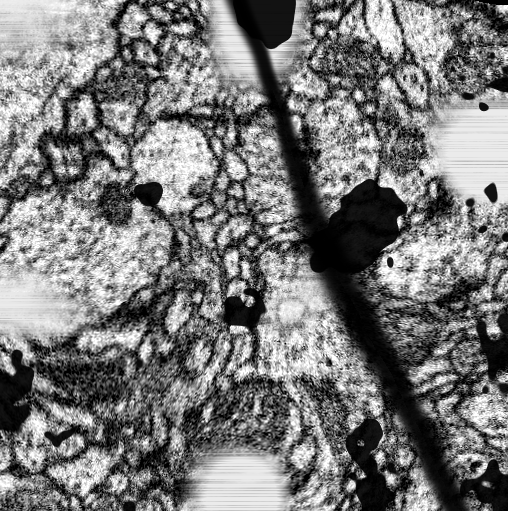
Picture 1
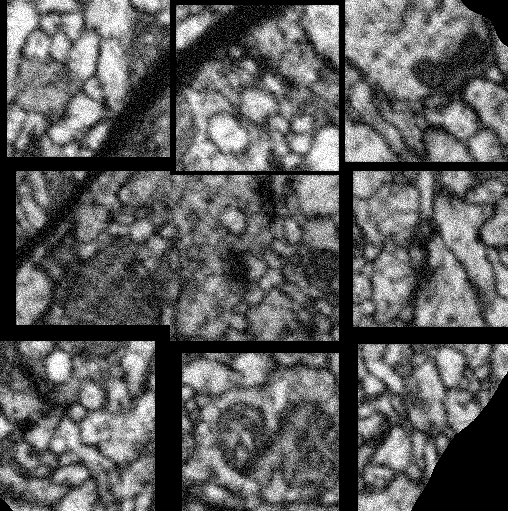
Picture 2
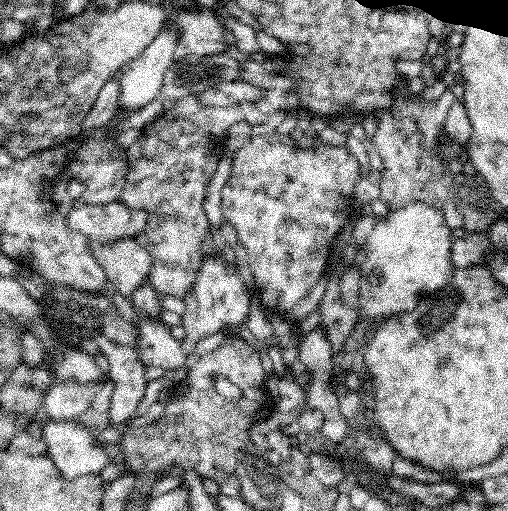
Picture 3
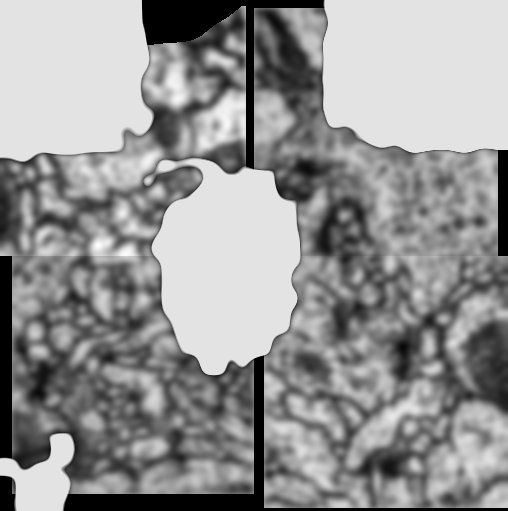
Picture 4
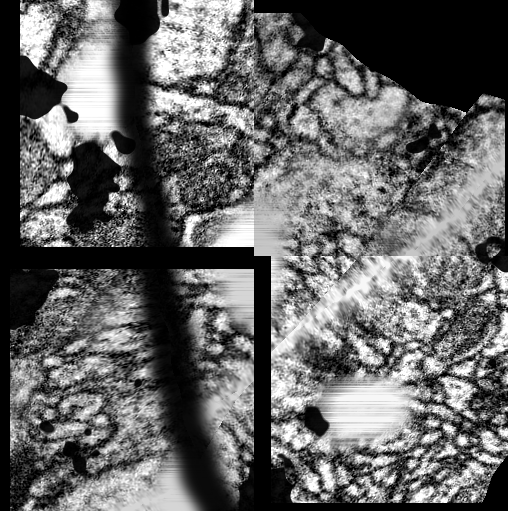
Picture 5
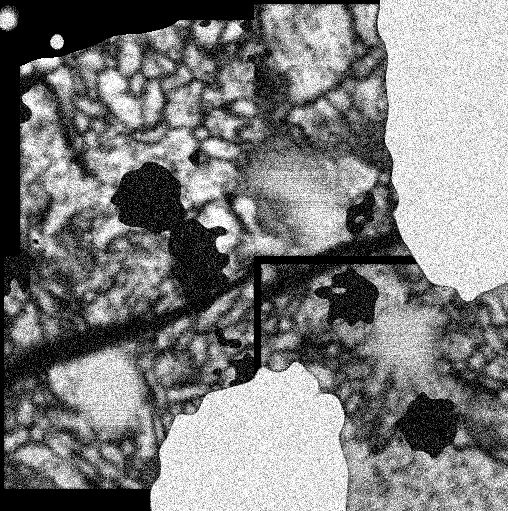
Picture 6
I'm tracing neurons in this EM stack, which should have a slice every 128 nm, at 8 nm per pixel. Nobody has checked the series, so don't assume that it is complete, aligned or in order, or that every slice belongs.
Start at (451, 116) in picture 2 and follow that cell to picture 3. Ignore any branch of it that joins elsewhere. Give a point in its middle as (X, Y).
(469, 251)

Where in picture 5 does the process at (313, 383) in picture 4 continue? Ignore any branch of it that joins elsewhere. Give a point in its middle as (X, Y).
(403, 318)

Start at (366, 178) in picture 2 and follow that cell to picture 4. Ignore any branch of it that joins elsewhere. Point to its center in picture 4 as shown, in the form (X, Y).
(236, 138)

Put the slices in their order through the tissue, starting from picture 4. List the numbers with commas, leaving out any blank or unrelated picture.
4, 3, 1, 5, 6, 2

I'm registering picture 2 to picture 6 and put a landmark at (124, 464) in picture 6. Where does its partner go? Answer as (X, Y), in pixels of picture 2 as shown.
(497, 255)

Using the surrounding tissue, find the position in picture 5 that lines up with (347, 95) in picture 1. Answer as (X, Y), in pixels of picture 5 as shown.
(436, 316)

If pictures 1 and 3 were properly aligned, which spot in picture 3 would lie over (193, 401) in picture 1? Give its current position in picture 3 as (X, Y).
(312, 486)

